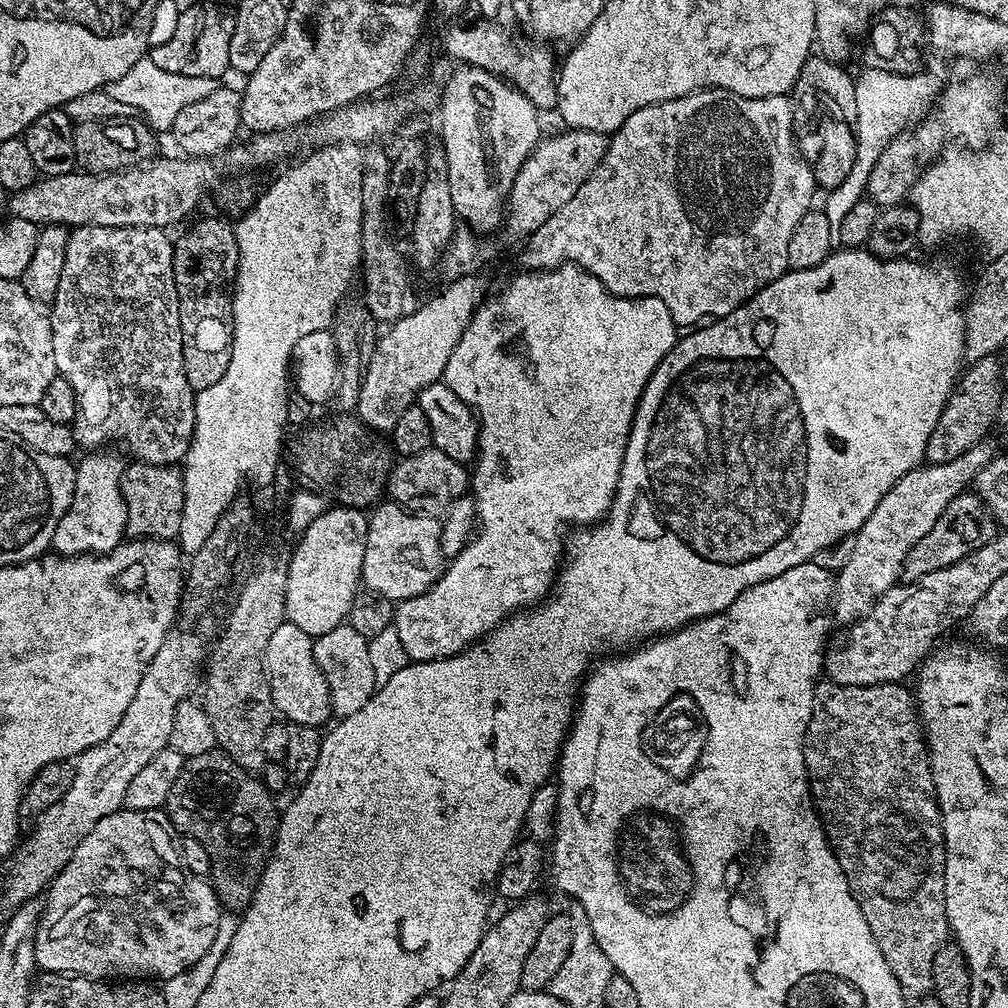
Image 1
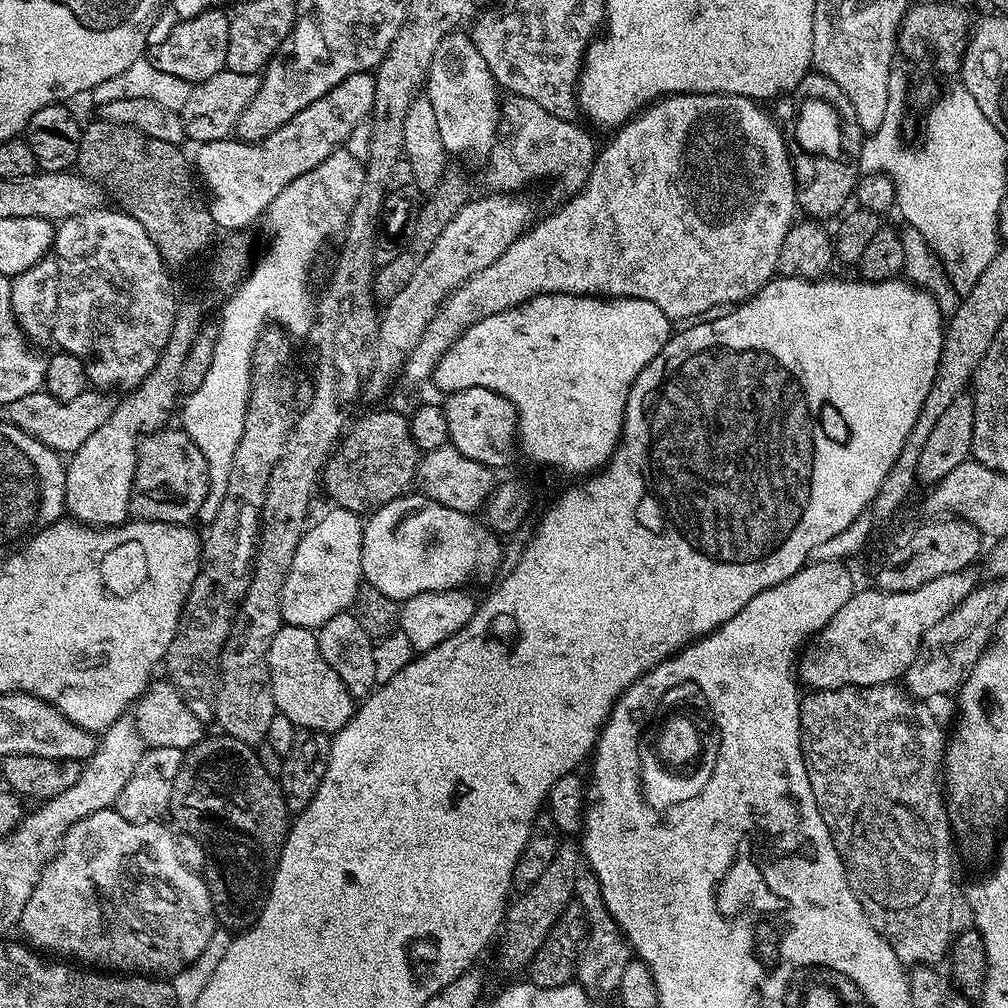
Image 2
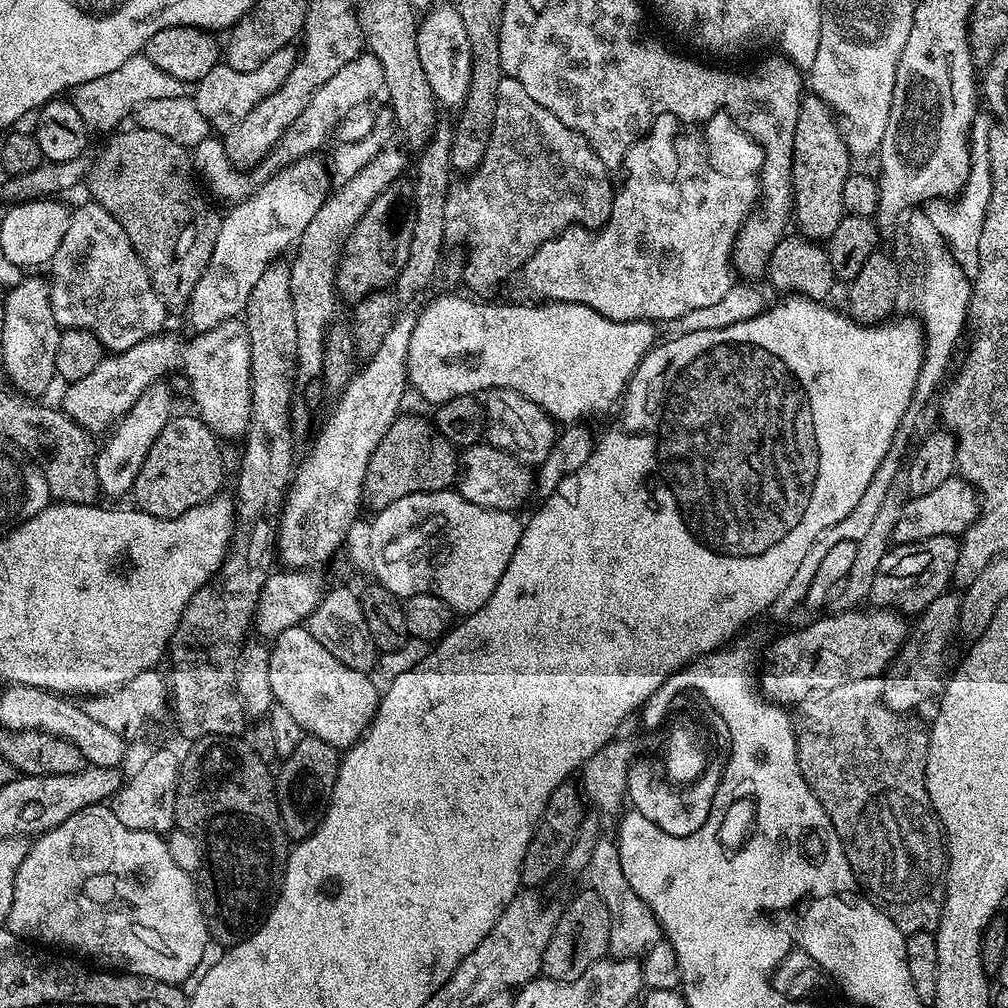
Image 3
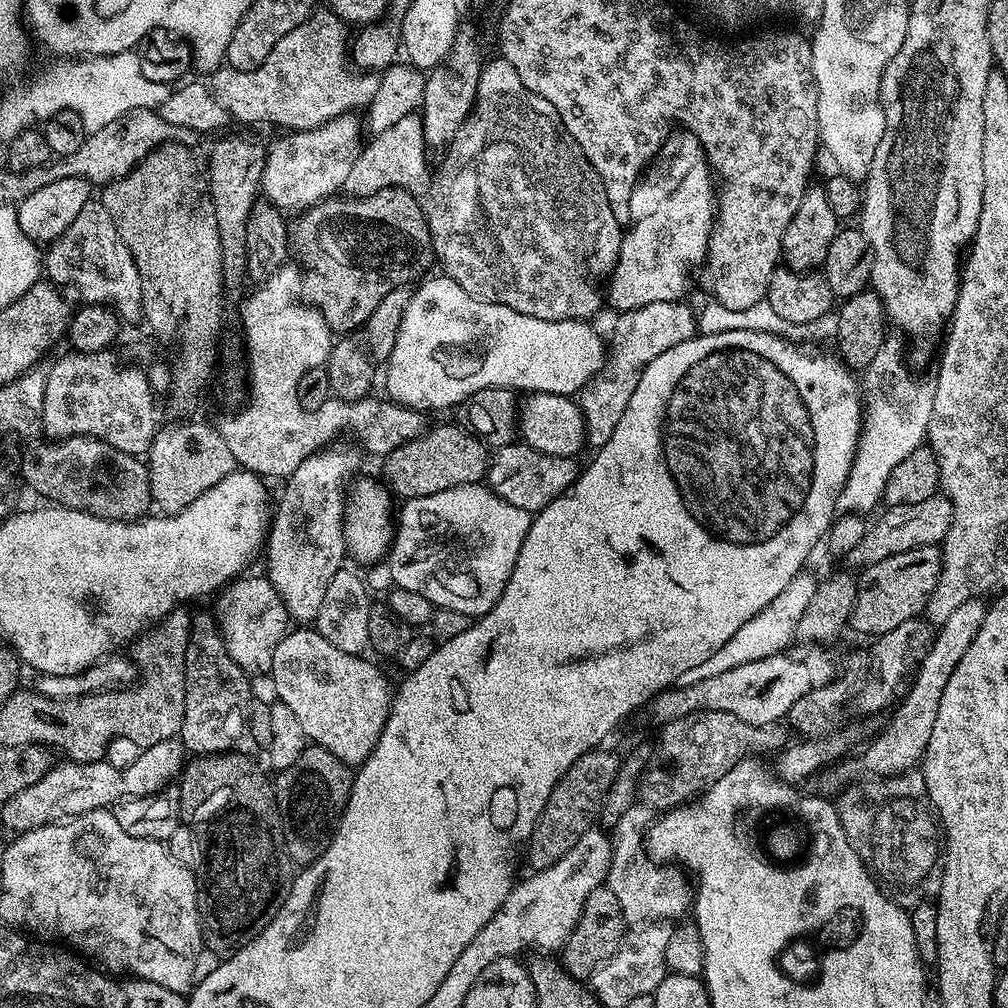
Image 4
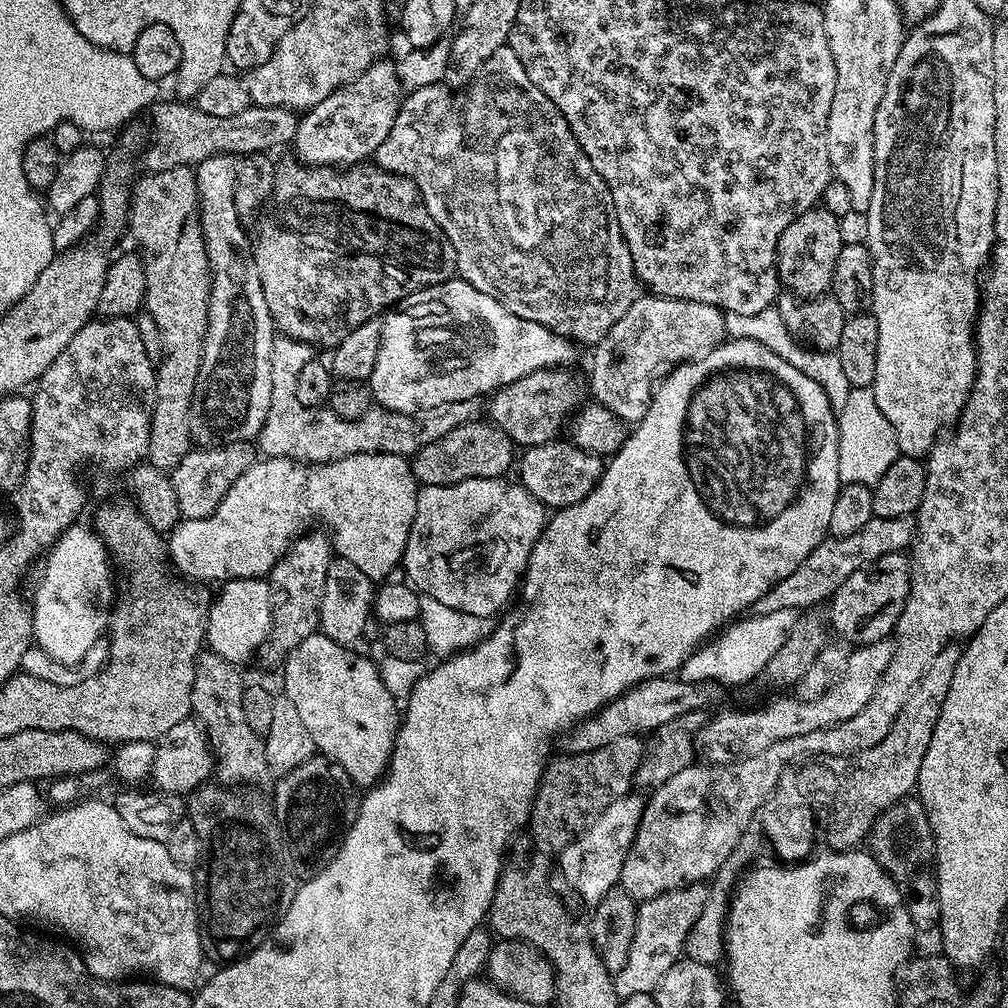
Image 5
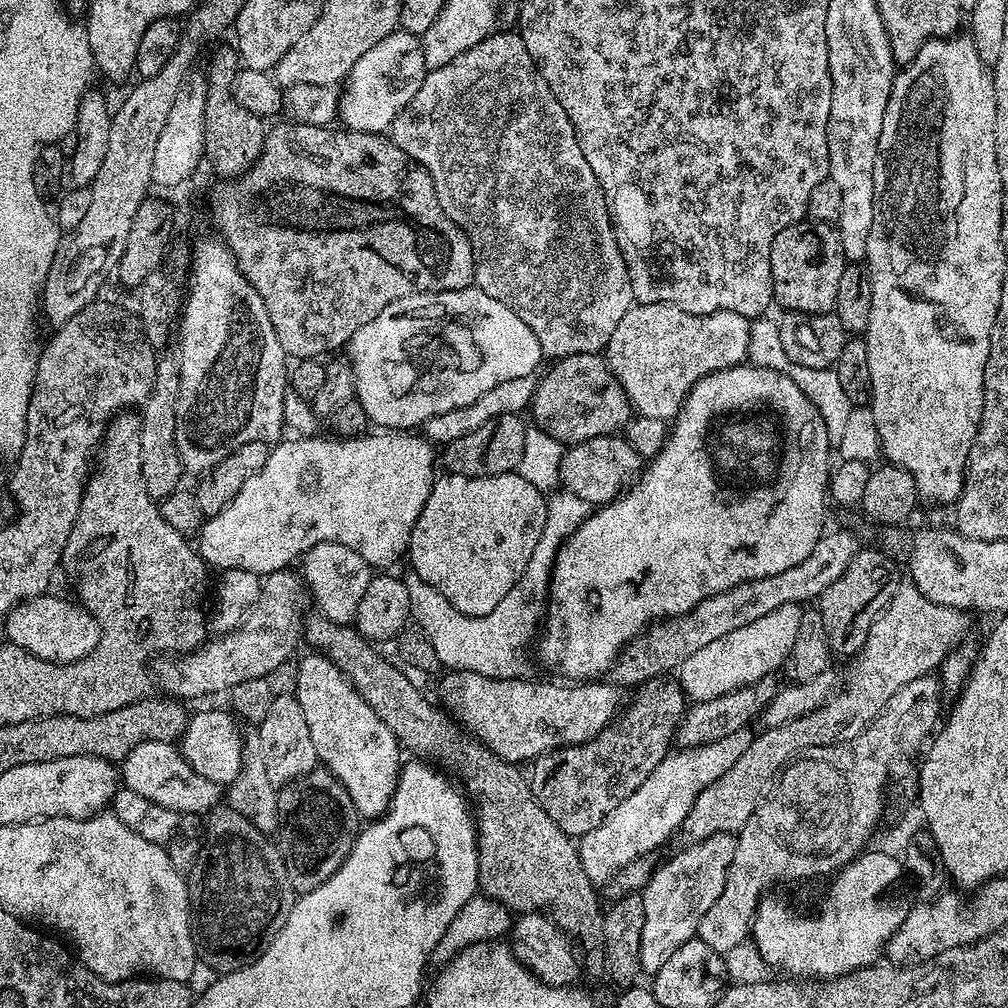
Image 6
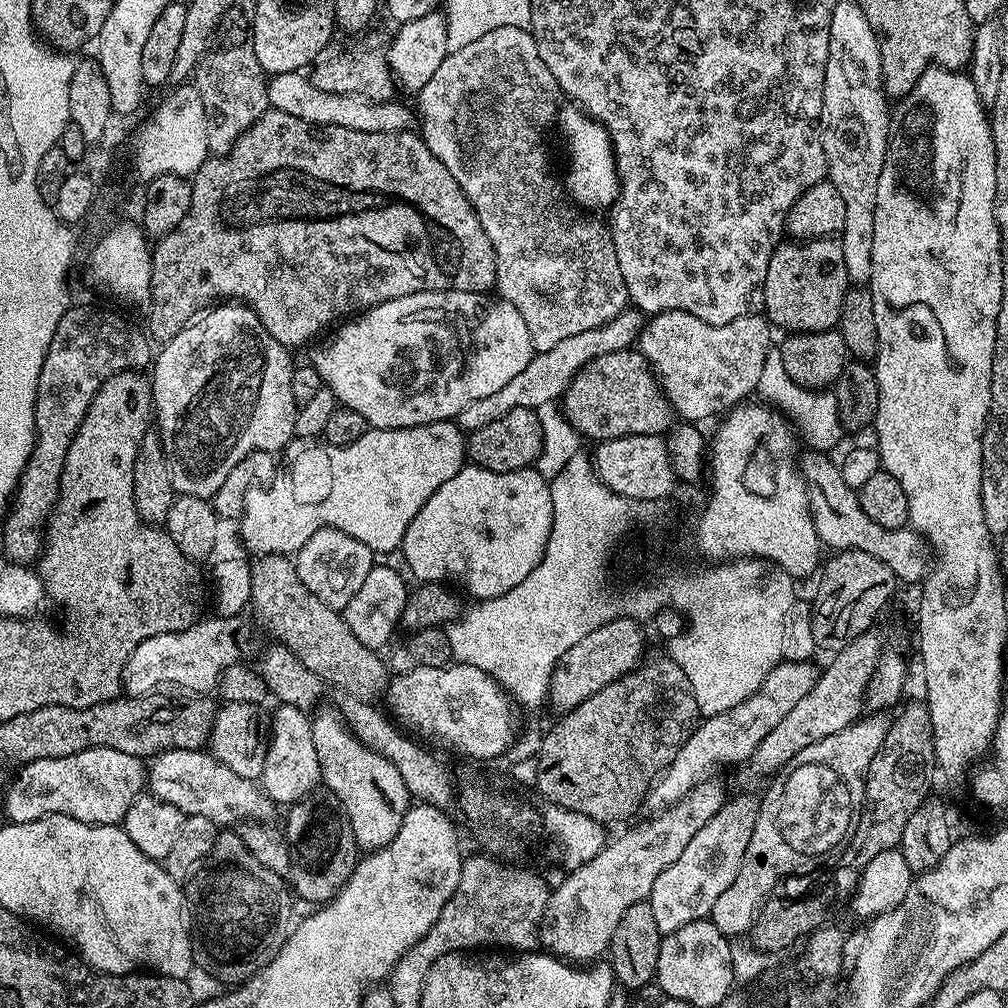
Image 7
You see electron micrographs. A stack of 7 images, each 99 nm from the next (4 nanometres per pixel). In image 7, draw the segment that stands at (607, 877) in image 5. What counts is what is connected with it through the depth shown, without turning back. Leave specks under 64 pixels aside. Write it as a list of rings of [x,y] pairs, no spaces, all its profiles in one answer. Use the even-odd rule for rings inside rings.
[[[784,660],[769,670],[760,687],[745,700],[722,714],[701,719],[682,746],[682,750],[678,750],[674,762],[656,777],[655,784],[649,788],[646,797],[646,808],[649,808],[649,813],[659,814],[665,808],[677,804],[694,786],[713,775],[716,764],[743,765],[747,762],[762,742],[762,738],[766,738],[766,734],[770,734],[770,730],[774,730],[774,726],[778,726],[778,722],[786,718],[786,714],[790,714],[790,709],[803,696],[810,694],[810,686],[814,686],[818,675],[818,668],[814,665],[815,663],[807,660]]]

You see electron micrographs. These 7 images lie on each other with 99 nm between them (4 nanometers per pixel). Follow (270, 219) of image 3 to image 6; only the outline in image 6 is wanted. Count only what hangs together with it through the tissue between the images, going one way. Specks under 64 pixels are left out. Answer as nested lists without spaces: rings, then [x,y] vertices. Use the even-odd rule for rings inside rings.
[[[403,30],[392,32],[382,38],[382,42],[370,46],[348,72],[339,93],[339,123],[344,123],[341,125],[350,132],[387,133],[410,98],[418,94],[418,86],[422,86],[425,75],[421,37]]]

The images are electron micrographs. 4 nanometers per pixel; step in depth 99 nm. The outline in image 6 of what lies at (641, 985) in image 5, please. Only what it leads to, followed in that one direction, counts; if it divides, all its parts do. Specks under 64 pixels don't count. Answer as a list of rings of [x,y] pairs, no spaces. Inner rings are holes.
[[[719,832],[689,845],[685,852],[678,853],[677,856],[666,861],[661,868],[657,867],[642,889],[642,910],[646,910],[646,922],[642,926],[640,966],[648,974],[662,970],[670,954],[674,954],[674,950],[678,950],[682,942],[696,936],[698,922],[702,922],[702,914],[706,914],[706,910],[710,910],[710,906],[718,902],[718,894],[722,894],[722,886],[726,886],[726,874],[730,870],[730,862],[734,862],[736,836],[731,832]]]

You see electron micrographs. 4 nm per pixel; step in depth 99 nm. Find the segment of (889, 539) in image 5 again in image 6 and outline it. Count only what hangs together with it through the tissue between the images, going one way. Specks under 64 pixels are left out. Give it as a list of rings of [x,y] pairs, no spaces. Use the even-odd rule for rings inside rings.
[[[825,531],[814,550],[810,550],[810,554],[802,558],[798,566],[790,566],[790,570],[782,570],[782,574],[774,574],[770,578],[744,580],[730,590],[706,597],[701,604],[694,606],[689,612],[683,612],[681,616],[664,618],[653,623],[646,634],[637,636],[627,651],[613,664],[606,674],[607,679],[625,689],[635,689],[648,680],[675,673],[680,664],[690,658],[690,654],[698,654],[698,650],[710,646],[710,642],[718,642],[718,638],[724,638],[726,634],[750,622],[756,622],[758,618],[764,618],[766,614],[778,610],[778,606],[804,606],[815,601],[831,584],[838,582],[838,578],[842,578],[846,566],[850,566],[861,548],[862,544],[856,541],[852,532]]]

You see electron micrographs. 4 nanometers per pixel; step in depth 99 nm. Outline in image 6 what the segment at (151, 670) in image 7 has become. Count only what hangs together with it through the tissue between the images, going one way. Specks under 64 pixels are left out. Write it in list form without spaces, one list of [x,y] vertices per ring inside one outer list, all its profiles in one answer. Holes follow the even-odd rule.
[[[292,570],[269,572],[263,577],[256,604],[235,629],[217,635],[212,638],[214,640],[209,639],[194,651],[183,653],[179,659],[157,659],[154,664],[155,683],[157,680],[171,697],[188,701],[195,696],[227,693],[238,682],[250,678],[271,677],[271,672],[278,671],[292,655],[297,655],[296,647],[302,644],[302,633],[306,628],[304,596],[306,600],[306,585],[297,573],[295,576]]]

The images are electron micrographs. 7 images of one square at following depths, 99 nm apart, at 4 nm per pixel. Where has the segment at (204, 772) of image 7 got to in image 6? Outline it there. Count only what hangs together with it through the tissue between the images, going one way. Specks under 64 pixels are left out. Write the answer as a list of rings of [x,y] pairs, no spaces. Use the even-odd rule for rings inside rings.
[[[142,742],[130,750],[128,757],[122,761],[123,787],[142,794],[142,798],[150,798],[150,802],[158,802],[158,806],[166,806],[178,813],[194,812],[207,814],[217,807],[222,800],[221,785],[210,782],[198,774],[180,755],[175,743]]]

